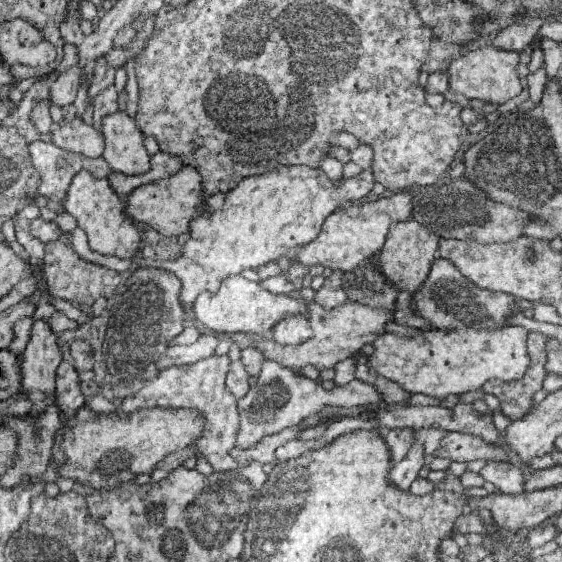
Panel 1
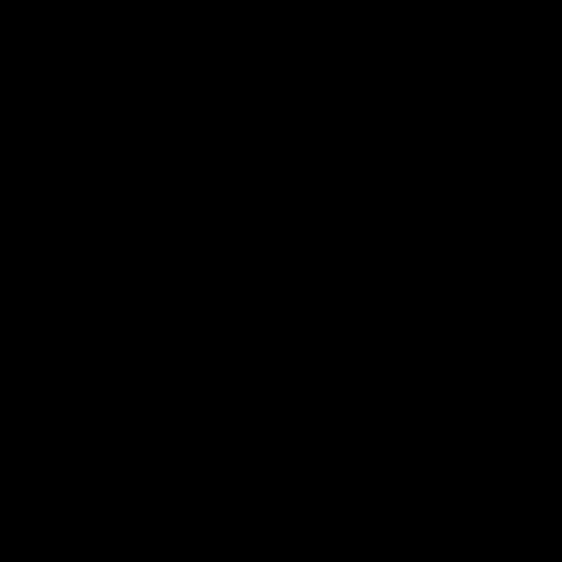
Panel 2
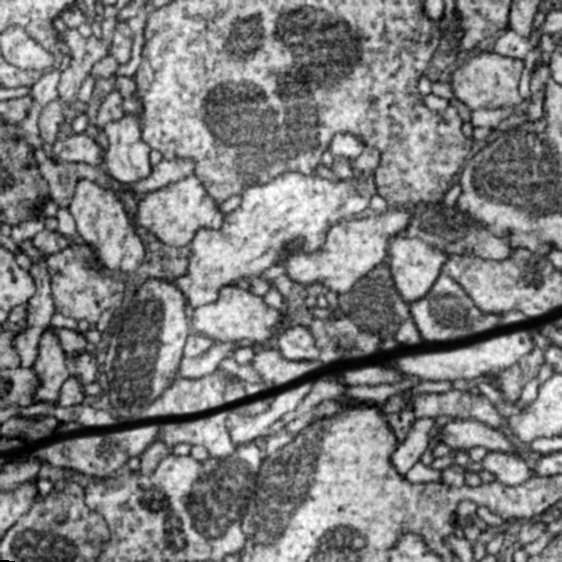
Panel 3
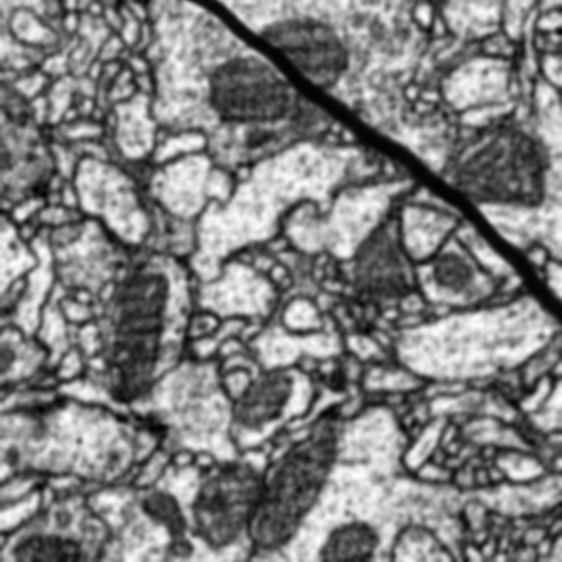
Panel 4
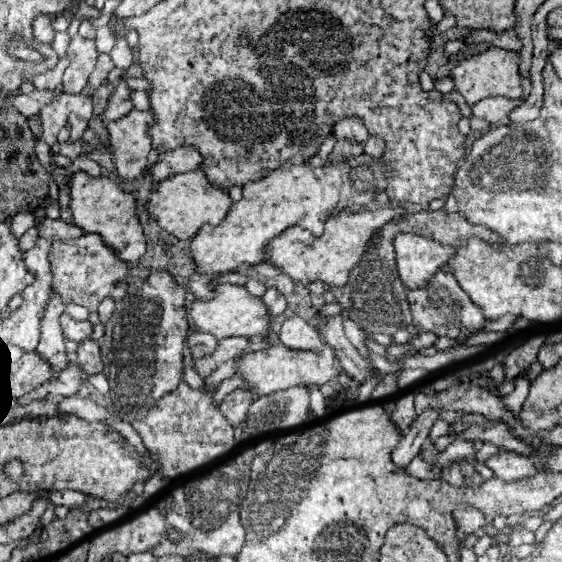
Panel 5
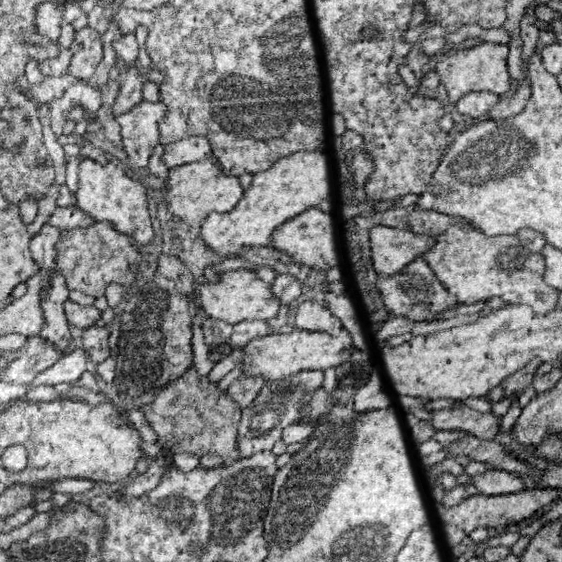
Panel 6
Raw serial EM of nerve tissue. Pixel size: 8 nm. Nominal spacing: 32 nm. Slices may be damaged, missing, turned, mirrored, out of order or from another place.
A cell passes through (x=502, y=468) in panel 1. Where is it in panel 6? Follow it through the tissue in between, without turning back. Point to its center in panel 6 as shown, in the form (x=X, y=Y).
(x=493, y=483)

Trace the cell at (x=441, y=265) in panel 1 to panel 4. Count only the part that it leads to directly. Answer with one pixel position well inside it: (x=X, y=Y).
(x=452, y=277)

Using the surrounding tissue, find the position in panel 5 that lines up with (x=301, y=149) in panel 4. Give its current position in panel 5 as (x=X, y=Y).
(x=291, y=174)

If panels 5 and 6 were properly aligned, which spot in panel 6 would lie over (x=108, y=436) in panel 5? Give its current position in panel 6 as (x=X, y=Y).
(x=113, y=421)

